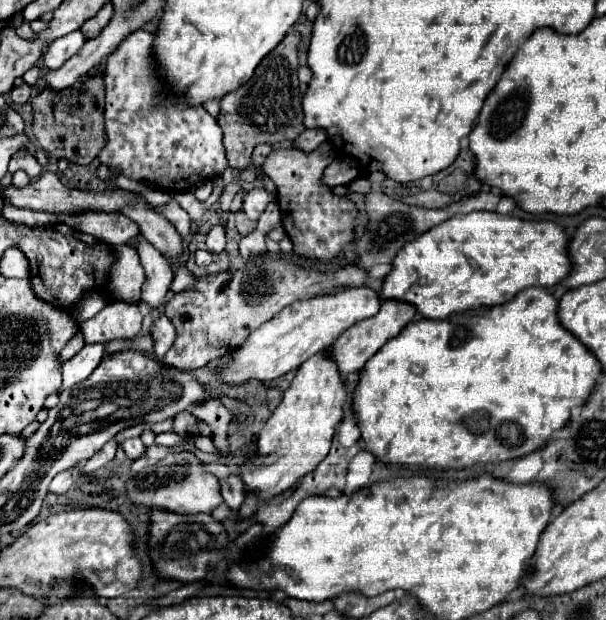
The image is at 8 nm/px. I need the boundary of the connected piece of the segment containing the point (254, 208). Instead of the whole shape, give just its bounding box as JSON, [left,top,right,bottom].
[243,187,273,221]

